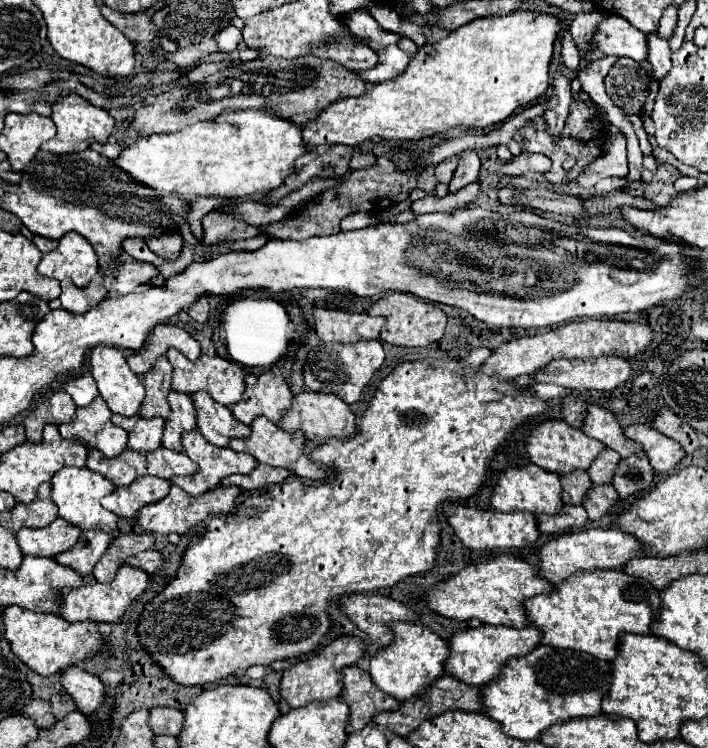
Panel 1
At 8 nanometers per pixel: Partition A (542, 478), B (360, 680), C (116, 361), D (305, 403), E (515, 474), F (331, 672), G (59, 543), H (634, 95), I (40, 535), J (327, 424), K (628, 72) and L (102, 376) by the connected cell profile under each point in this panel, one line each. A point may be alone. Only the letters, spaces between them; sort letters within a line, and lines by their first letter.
A E
B
C L
D J
F
G I
H K

